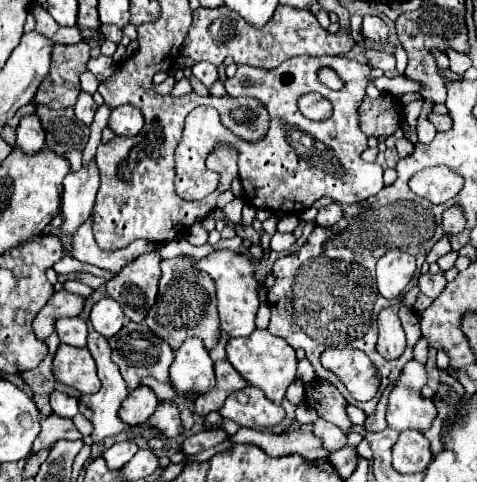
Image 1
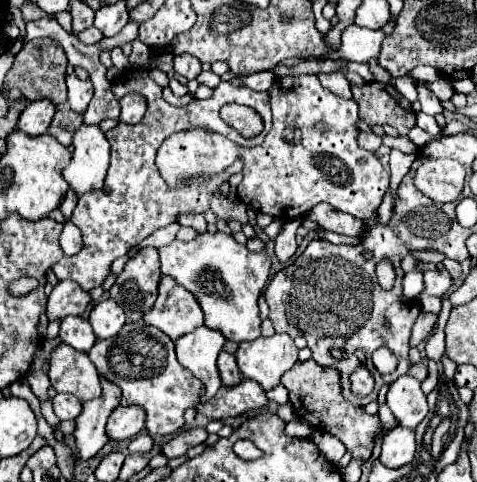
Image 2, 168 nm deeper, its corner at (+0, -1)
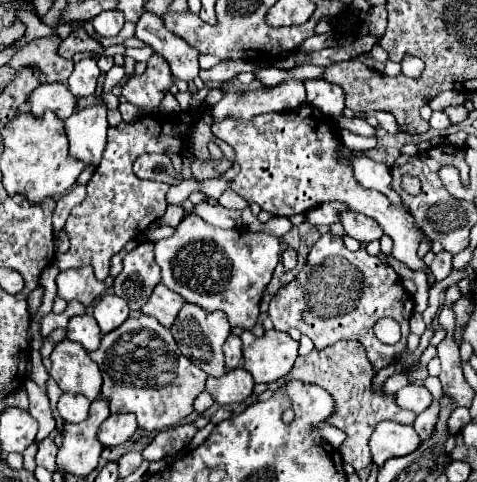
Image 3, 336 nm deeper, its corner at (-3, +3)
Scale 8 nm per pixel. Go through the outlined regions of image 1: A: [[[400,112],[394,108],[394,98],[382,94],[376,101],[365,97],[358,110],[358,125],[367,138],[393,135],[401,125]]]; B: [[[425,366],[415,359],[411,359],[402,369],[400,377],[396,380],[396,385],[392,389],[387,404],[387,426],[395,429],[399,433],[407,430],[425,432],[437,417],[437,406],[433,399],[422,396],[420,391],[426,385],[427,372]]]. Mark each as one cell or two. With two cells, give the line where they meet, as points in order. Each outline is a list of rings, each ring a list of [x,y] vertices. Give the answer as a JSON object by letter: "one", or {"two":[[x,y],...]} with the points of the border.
{"A":"one","B":"one"}

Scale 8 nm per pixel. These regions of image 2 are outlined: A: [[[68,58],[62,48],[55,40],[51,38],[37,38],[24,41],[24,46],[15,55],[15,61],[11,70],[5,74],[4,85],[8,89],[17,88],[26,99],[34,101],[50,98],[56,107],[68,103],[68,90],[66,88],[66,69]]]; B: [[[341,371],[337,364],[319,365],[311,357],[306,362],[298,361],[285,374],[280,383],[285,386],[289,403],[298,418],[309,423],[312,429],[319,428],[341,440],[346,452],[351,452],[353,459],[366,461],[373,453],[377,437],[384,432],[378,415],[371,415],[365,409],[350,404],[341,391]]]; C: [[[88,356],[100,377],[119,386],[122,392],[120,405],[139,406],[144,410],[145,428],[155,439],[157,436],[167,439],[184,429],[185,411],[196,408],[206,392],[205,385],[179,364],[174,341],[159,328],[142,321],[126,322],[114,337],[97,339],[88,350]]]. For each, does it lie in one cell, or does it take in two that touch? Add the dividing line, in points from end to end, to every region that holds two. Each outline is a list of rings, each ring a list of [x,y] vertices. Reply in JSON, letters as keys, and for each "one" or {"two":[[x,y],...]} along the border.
{"A":"one","B":"one","C":"one"}

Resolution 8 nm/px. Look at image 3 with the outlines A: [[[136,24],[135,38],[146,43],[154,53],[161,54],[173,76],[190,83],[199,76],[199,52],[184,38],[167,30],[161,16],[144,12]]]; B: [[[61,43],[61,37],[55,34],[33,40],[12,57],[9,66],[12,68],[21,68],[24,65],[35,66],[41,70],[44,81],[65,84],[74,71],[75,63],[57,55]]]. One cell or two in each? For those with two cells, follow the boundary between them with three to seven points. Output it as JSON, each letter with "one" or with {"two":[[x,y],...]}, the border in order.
{"A":"one","B":"one"}

